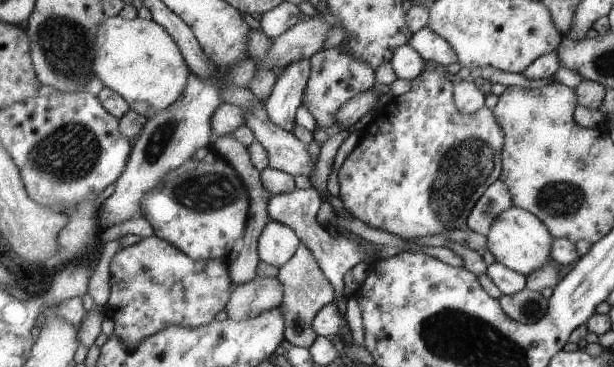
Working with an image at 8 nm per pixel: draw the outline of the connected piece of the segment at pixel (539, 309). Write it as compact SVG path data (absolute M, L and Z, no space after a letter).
M527 288L513 295L501 295L498 300L501 309L522 324L533 324L543 319L550 305L547 297Z

